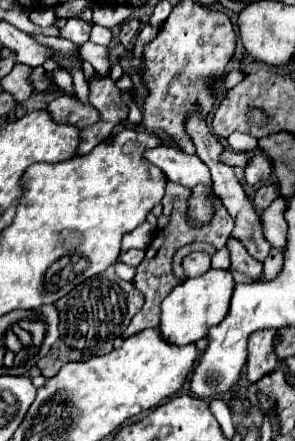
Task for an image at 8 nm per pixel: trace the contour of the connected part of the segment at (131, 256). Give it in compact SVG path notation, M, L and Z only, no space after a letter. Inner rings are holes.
M129 249L129 251L125 251L125 253L119 255L119 261L127 263L131 267L137 267L143 259L145 259L145 251L141 251L141 249Z

